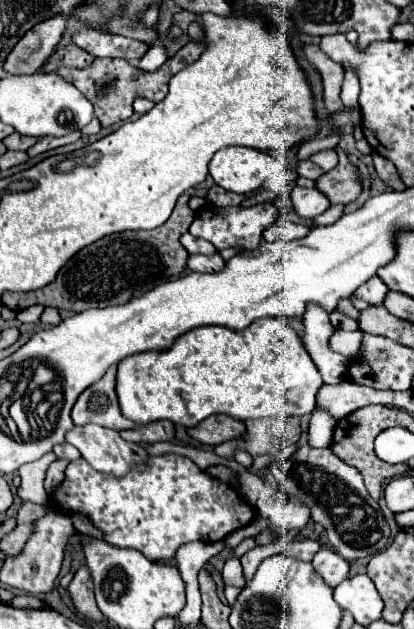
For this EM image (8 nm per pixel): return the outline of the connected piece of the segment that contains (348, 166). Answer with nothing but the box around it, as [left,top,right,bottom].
[316,149,362,205]

